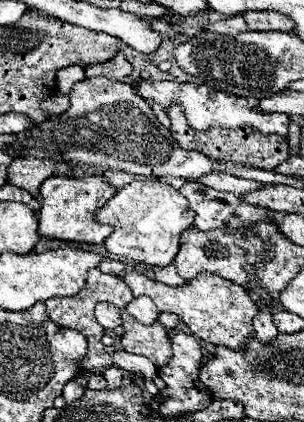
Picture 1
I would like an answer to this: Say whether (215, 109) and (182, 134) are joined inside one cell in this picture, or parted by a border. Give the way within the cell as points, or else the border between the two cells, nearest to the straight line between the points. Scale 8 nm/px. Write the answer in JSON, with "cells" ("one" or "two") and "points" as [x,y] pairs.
{"cells":"two","points":[[166,109],[169,109],[172,105],[179,105],[186,116],[189,128],[195,132],[206,132],[212,127],[228,128],[231,130],[250,128]]}

